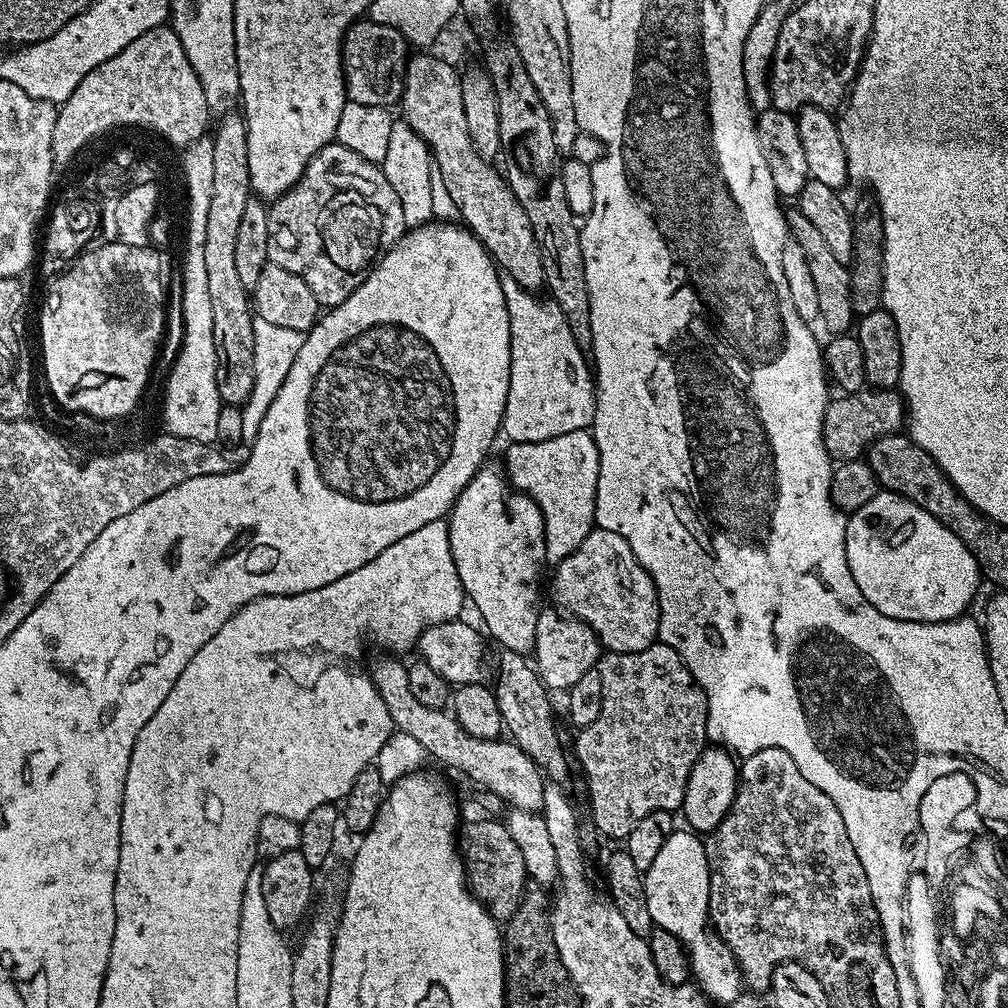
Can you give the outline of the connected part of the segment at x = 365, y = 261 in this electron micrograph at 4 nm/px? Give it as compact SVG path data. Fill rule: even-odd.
M335 142L318 150L318 154L310 158L295 186L287 188L278 199L271 201L268 225L269 261L282 266L282 270L290 270L290 274L298 274L298 278L302 278L302 282L306 282L306 286L314 290L314 298L325 309L336 308L346 302L346 298L350 298L350 294L354 294L354 290L362 286L364 277L372 271L381 255L406 231L402 218L402 202L398 202L394 186L386 182L383 167Z

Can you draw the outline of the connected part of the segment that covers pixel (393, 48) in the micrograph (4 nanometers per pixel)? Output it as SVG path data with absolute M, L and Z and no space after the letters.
M370 18L357 20L346 30L342 46L345 97L364 106L390 108L397 105L404 93L404 73L409 59L410 45L401 32Z

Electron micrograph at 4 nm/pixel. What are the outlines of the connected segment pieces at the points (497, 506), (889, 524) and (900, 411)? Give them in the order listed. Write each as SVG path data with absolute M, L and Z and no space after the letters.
M485 466L479 468L474 474L474 478L470 478L470 482L462 490L462 494L456 500L456 504L452 507L452 511L448 513L446 519L448 522L448 541L450 542L450 550L454 558L454 566L458 570L458 578L464 587L464 594L469 605L476 607L476 612L480 615L480 620L484 623L483 631L489 637L493 636L497 640L499 647L506 651L516 651L523 654L531 653L536 635L538 634L538 618L542 611L540 605L540 575L546 569L546 542L544 541L544 515L540 513L540 508L536 505L535 500L531 500L527 492L518 492L512 487L507 475L499 467L491 468Z
M883 490L877 492L874 498L870 498L870 502L866 502L866 506L862 506L858 511L848 516L846 562L850 566L850 574L854 578L858 590L862 590L862 594L866 598L866 602L870 602L870 606L877 608L882 614L899 620L912 620L913 622L926 622L927 624L937 624L943 620L955 620L956 617L963 616L969 611L968 603L975 598L976 587L982 584L980 567L976 564L974 554L970 554L970 550L962 542L962 538L958 538L958 534L954 534L949 528L942 526L942 522L938 522L938 518L934 518L934 514L922 510L922 506L918 506L898 494Z
M895 391L892 396L857 396L855 392L849 392L838 395L837 400L836 397L829 399L822 422L822 438L833 461L859 460L875 440L882 438L880 432L885 436L894 436L894 428L899 433L900 429L896 424L901 428L906 424L904 397L896 400L899 395L899 391Z

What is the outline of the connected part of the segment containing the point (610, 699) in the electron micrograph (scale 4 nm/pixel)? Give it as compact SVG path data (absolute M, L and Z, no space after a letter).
M659 642L651 644L646 650L637 652L609 652L605 651L598 661L598 671L602 678L602 711L598 713L598 718L590 722L590 726L579 729L576 740L576 756L580 759L580 768L588 775L588 800L592 803L592 813L590 819L596 825L596 831L601 837L609 836L612 840L623 841L634 830L634 826L646 814L651 812L675 813L684 807L684 795L686 794L686 782L690 778L690 770L694 762L704 752L709 743L706 734L706 722L708 721L708 699L704 696L704 691L698 686L698 682L692 676L685 664L684 659L678 655L670 646Z

